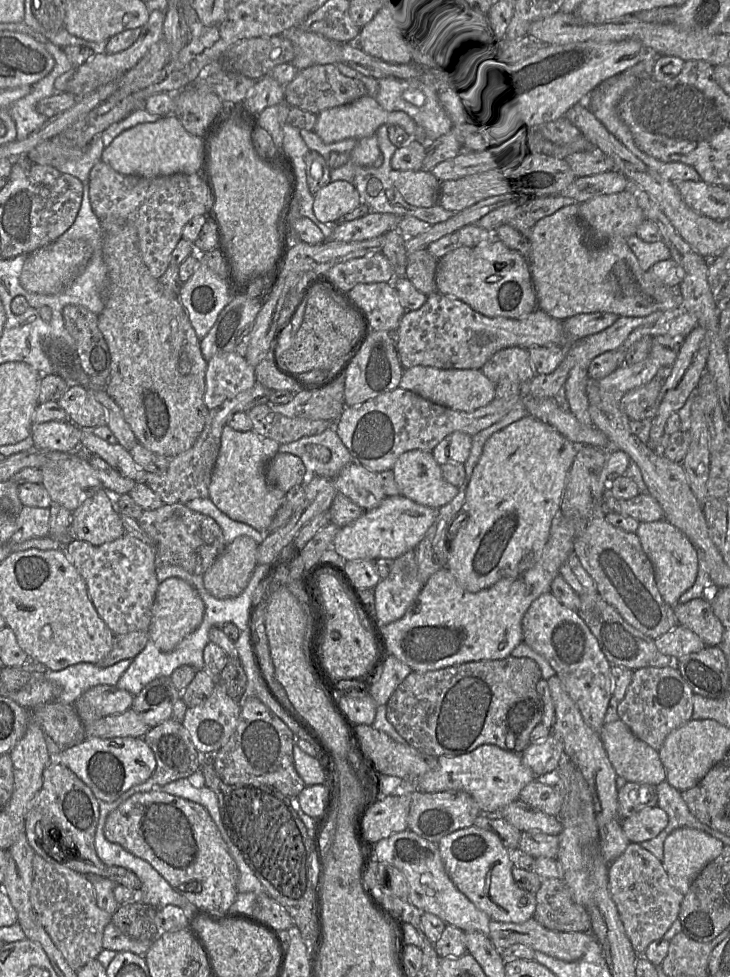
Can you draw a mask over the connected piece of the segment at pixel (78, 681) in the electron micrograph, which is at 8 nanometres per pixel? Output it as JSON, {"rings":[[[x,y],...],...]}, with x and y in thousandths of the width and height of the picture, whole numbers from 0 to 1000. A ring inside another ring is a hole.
{"rings":[[[181,675],[167,676],[149,683],[123,679],[108,679],[84,687],[44,688],[45,695],[60,695],[81,703],[75,718],[101,722],[111,711],[134,701],[159,701],[167,690],[178,683]]]}

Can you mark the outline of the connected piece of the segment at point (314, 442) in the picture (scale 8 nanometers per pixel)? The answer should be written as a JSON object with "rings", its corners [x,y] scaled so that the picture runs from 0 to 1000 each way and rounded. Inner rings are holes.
{"rings":[[[456,432],[438,444],[415,446],[396,453],[386,453],[382,463],[408,467],[423,486],[456,490],[475,475],[485,472],[459,439]]]}

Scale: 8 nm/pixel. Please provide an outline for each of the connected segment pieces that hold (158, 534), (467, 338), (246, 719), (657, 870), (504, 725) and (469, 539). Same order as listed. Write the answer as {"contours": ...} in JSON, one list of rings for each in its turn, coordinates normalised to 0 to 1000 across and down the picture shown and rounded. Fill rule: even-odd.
{"contours":[[[[225,516],[214,522],[197,523],[188,534],[211,555],[215,581],[240,578],[260,588],[278,590],[311,560],[297,534],[260,522],[255,516]]],[[[600,299],[585,302],[584,309],[571,317],[556,318],[541,338],[541,352],[547,369],[553,378],[571,374],[601,378],[659,378],[681,359],[695,355],[779,354],[770,329],[736,316],[714,325],[667,324],[622,304]]],[[[336,712],[325,744],[312,759],[290,774],[290,779],[310,802],[374,806],[400,818],[419,806],[403,783],[401,749],[349,712]]],[[[863,863],[836,885],[834,912],[858,957],[874,977],[879,977],[892,964],[908,960],[929,940],[937,919],[921,906],[907,881],[873,863]]],[[[700,670],[585,688],[564,687],[532,716],[530,736],[562,764],[590,774],[630,774],[660,763],[678,763],[692,769],[714,772],[727,762],[727,749],[744,735],[745,721],[734,706],[741,695],[741,685],[732,676]]],[[[729,425],[674,444],[663,454],[638,499],[636,531],[615,555],[611,580],[644,606],[727,581],[751,553],[758,530],[768,525],[777,485],[792,455]]]]}

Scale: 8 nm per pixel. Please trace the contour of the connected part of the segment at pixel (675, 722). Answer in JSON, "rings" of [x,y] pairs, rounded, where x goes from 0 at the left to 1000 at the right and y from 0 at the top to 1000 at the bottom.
{"rings":[[[882,683],[870,686],[856,713],[847,722],[848,737],[855,739],[867,751],[893,766],[903,768],[915,751],[944,738],[949,729],[951,709],[932,688],[923,683]]]}

